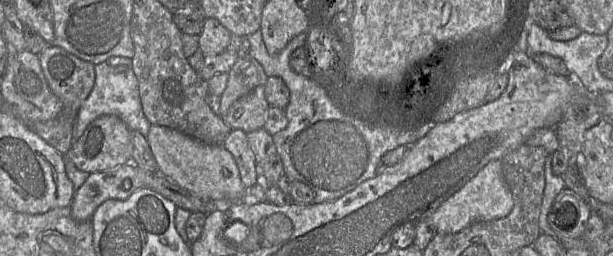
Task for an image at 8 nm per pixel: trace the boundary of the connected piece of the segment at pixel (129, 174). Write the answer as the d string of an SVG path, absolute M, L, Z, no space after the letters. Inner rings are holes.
M133 162L105 172L89 174L75 192L70 205L72 217L77 221L91 220L96 209L106 200L126 200L140 188L147 187L151 175Z

